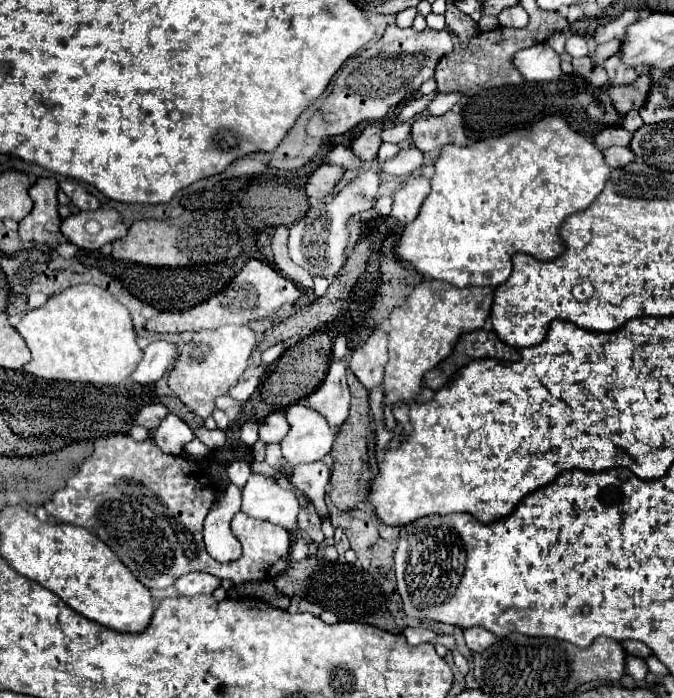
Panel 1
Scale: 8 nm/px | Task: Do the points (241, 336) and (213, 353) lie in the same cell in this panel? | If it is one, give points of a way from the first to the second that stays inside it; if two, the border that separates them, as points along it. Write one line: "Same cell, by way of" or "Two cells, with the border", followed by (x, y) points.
Same cell, by way of (227, 346)

